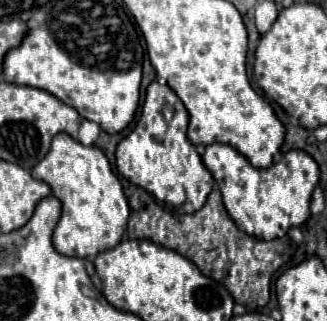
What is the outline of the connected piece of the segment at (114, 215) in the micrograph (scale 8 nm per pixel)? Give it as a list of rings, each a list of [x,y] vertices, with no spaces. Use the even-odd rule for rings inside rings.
[[[61,132],[53,138],[47,156],[33,168],[33,176],[47,182],[53,196],[63,202],[63,214],[53,232],[53,246],[57,252],[93,260],[99,252],[119,244],[127,228],[129,206],[119,178],[113,174],[107,156],[97,146],[83,146]]]

